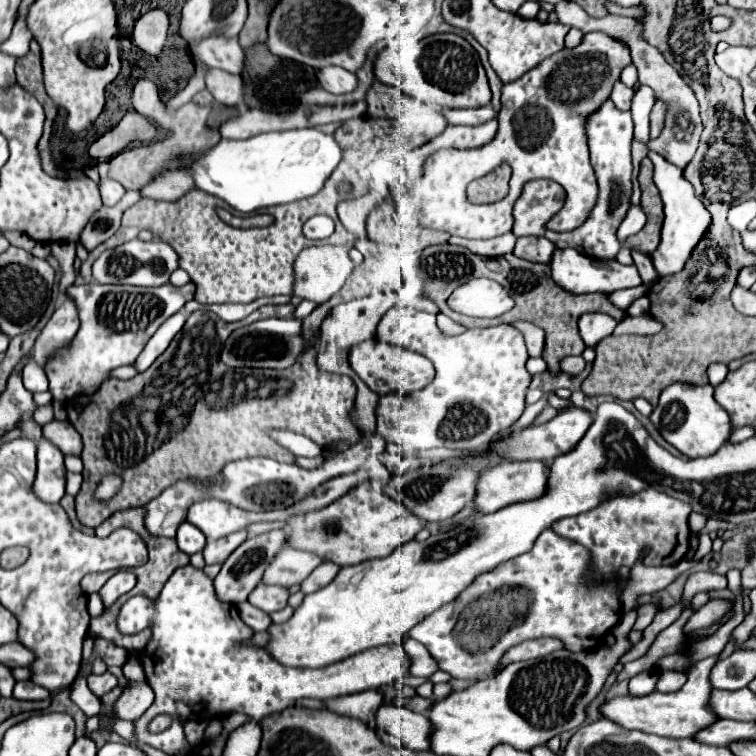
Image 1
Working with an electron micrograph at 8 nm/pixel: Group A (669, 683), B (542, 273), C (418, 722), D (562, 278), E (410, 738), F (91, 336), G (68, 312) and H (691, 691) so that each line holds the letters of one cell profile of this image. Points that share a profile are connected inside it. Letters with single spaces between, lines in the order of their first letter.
A
B
C E
D
F
G
H

